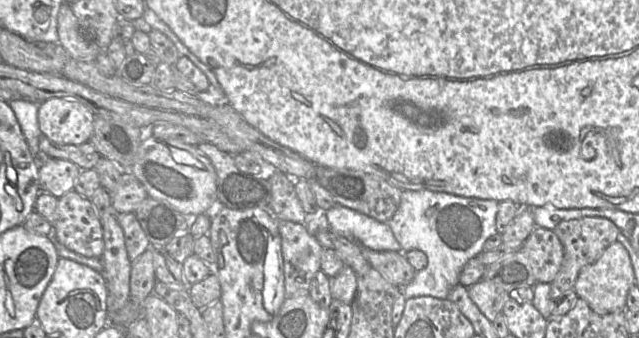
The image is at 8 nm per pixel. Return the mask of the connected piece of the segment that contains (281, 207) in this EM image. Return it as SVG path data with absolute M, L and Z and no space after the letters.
M275 171L268 181L271 187L269 211L277 220L303 223L306 213L302 208L291 176Z

